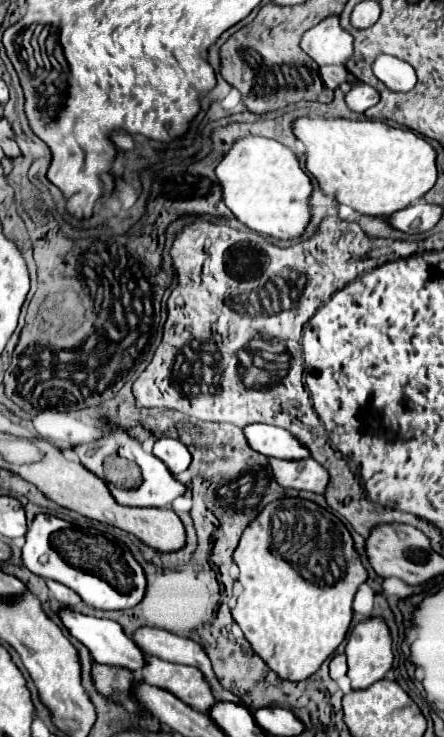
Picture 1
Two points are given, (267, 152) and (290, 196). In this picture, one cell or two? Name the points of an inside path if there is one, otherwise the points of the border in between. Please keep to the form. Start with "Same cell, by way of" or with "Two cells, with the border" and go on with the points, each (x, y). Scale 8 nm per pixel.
Same cell, by way of (266, 177)

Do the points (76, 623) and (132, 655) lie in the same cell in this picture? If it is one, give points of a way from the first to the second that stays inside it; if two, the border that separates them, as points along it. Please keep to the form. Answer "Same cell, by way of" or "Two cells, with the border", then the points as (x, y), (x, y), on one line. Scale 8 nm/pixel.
Same cell, by way of (109, 635)

